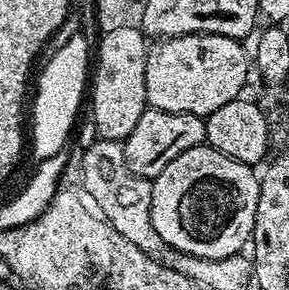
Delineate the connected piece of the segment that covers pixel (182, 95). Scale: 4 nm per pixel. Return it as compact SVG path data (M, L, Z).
M193 32L187 36L167 36L149 45L146 54L146 103L156 110L191 112L211 116L220 106L243 95L246 75L252 72L248 48L242 40L220 34Z

